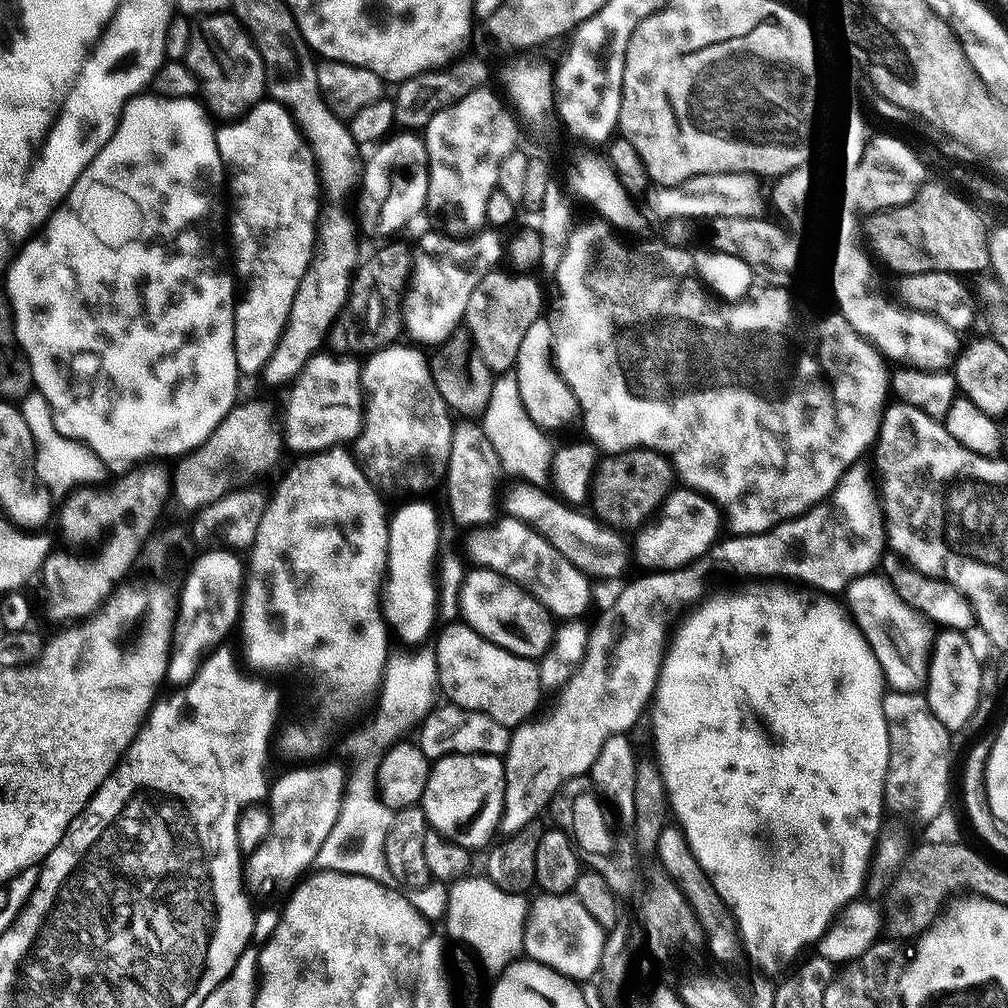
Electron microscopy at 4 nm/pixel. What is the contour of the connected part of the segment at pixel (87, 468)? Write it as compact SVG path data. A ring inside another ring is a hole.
M31 391L18 404L22 418L26 418L26 426L30 426L30 434L36 443L36 473L53 498L63 498L81 486L96 486L106 476L106 465L94 450L90 450L82 442L67 440L58 434L58 426L54 426L54 414L50 410L50 402L38 391Z

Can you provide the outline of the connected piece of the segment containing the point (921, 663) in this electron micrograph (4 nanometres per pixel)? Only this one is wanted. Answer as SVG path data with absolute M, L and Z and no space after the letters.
M869 574L851 580L846 589L846 607L849 616L860 627L860 633L866 638L878 666L884 672L887 687L894 692L920 692L928 682L928 658L932 654L934 628L920 613L915 612L894 590L894 586L883 575Z

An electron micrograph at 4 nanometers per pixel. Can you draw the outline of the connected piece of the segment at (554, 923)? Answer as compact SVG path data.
M545 892L537 897L536 901L532 900L527 905L523 955L529 960L536 960L539 964L550 966L556 972L561 972L563 976L569 976L574 981L585 982L584 980L590 979L591 976L593 979L600 970L606 929L598 922L594 922L590 910L586 910L586 906L582 906L582 902L578 902L575 894L559 896Z

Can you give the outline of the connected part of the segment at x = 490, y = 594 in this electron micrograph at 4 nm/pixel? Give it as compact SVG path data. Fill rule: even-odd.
M479 566L465 571L460 584L459 619L469 624L482 638L519 656L539 658L554 639L554 617L526 591L489 568Z

